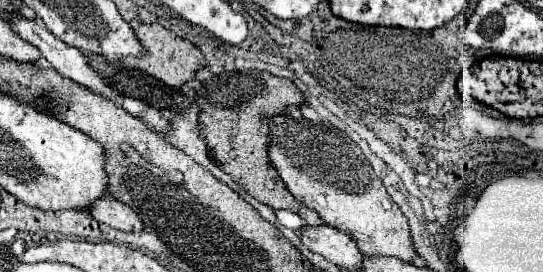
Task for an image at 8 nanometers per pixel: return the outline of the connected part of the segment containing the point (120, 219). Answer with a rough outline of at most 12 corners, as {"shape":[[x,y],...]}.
{"shape":[[102,196],[88,214],[124,230],[142,230],[142,220],[112,196]]}

